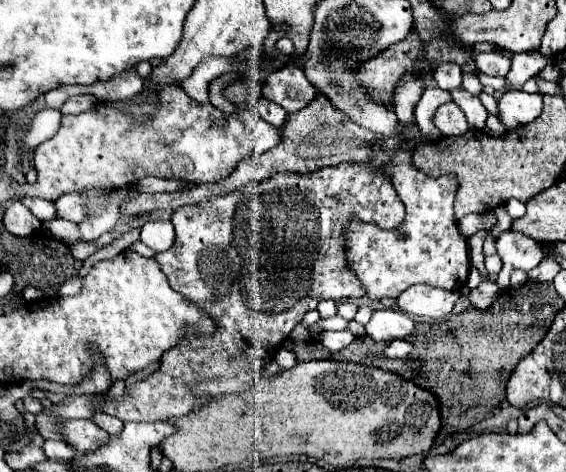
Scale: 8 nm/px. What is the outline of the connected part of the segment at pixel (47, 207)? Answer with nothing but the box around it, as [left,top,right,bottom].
[20,197,56,223]

